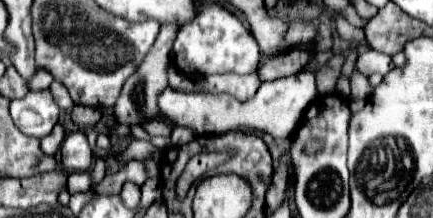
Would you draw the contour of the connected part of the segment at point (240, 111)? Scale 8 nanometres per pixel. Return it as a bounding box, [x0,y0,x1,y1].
[161,70,317,138]

